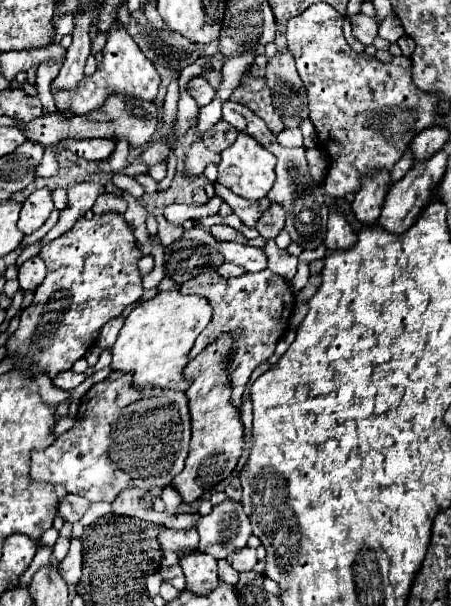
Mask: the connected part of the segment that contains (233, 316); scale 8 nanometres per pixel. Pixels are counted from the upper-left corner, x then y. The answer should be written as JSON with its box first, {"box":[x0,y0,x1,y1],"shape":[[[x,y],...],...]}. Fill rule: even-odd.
{"box":[179,270,295,408],"shape":[[[209,270],[209,272],[201,272],[199,276],[181,284],[179,292],[203,296],[209,300],[209,304],[213,308],[213,322],[197,336],[197,340],[189,352],[189,360],[193,360],[199,352],[203,352],[209,344],[213,344],[223,334],[233,336],[235,352],[229,358],[229,380],[231,380],[231,390],[233,390],[231,404],[235,408],[241,408],[243,392],[245,392],[251,372],[275,352],[275,344],[281,338],[281,334],[285,332],[289,316],[293,312],[295,296],[293,296],[287,280],[273,274],[271,270],[245,272],[243,276],[237,276],[237,278],[223,278],[217,272]]]}

